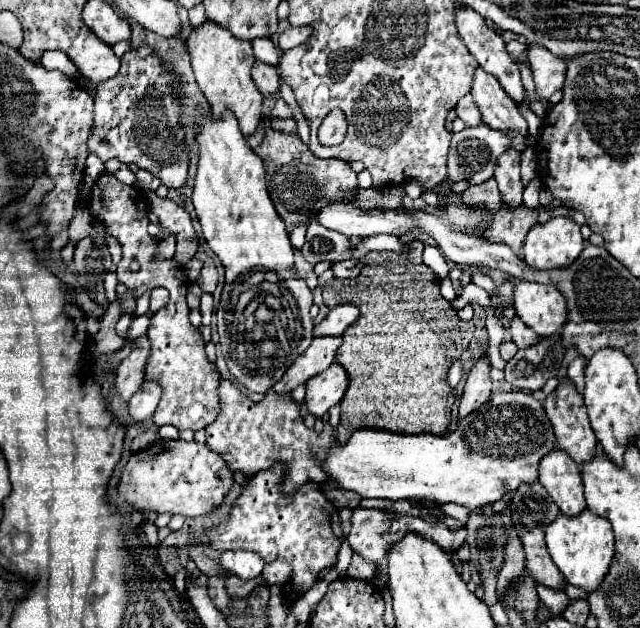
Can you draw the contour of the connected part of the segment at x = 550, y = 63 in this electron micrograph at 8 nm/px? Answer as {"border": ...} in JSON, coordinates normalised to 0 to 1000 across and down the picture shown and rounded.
{"border":[[[828,72],[825,78],[825,97],[834,116],[834,132],[838,132],[838,151],[844,158],[856,158],[866,145],[875,145],[881,135],[881,119],[884,119],[884,100],[856,78],[844,72]]]}

